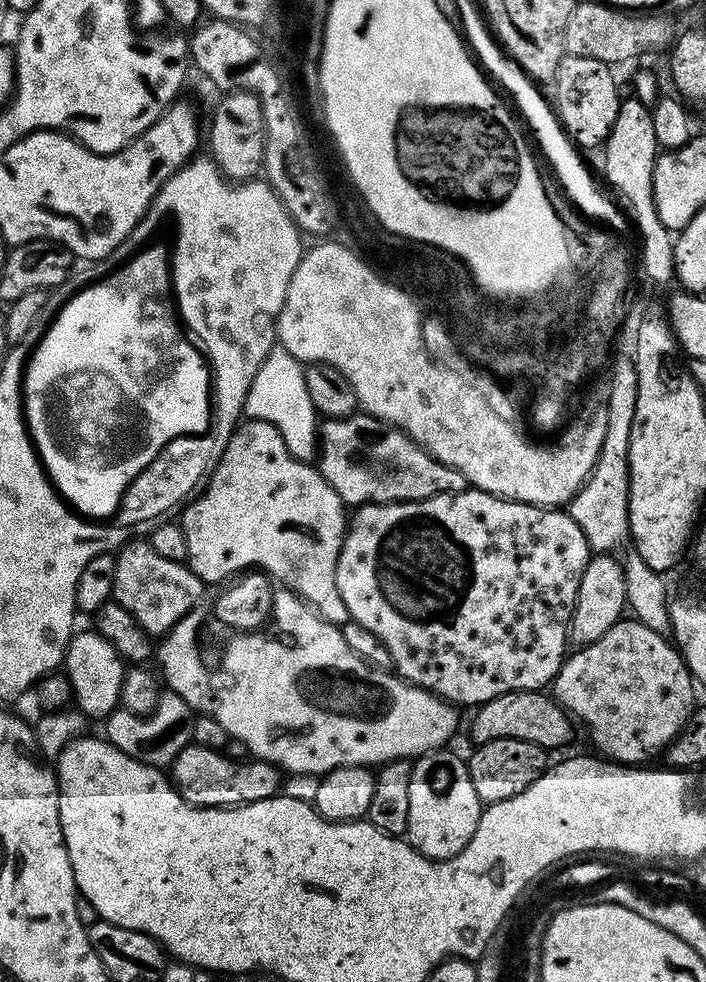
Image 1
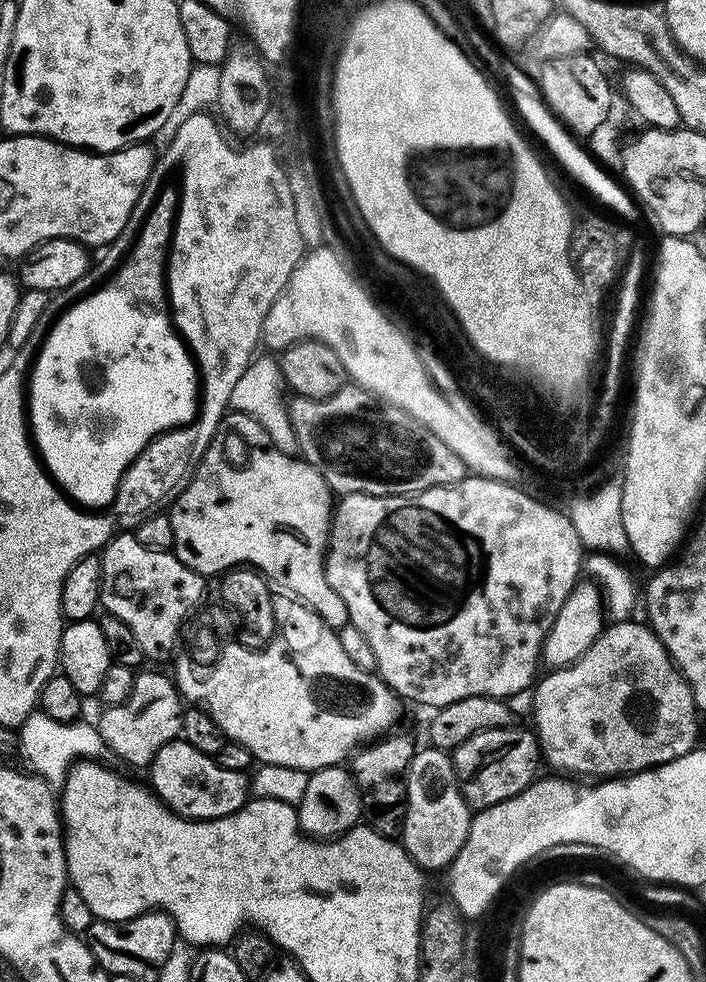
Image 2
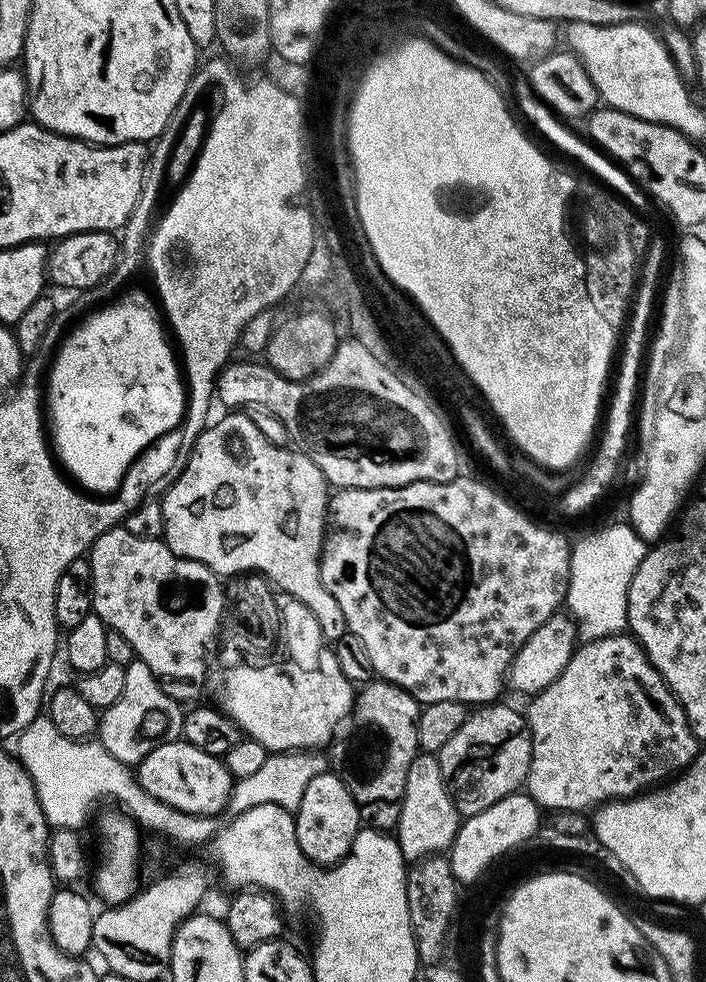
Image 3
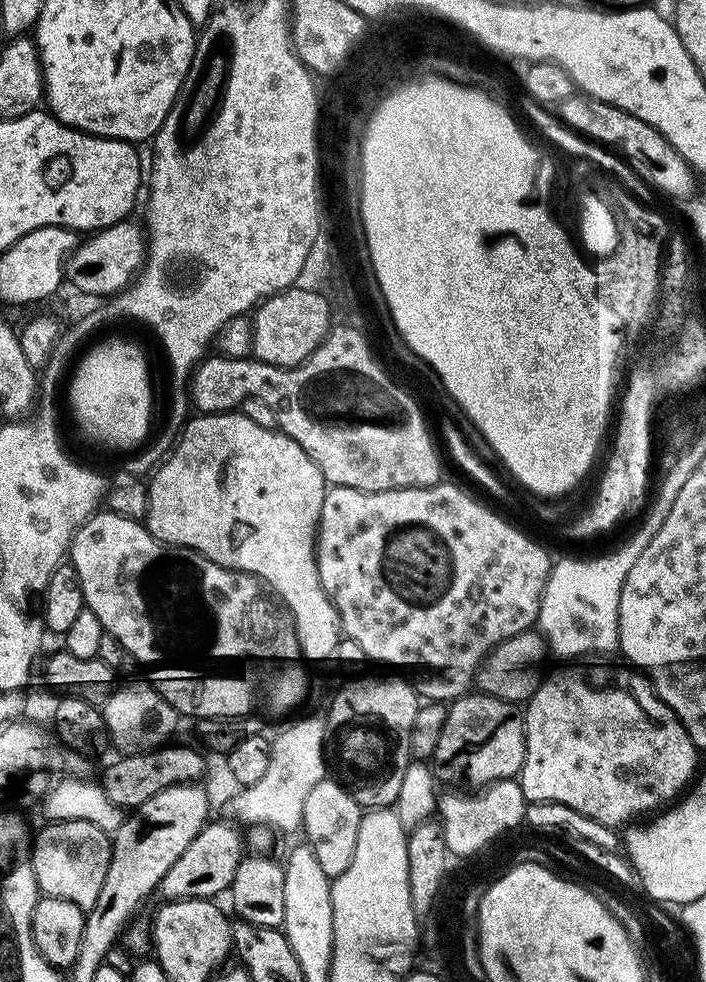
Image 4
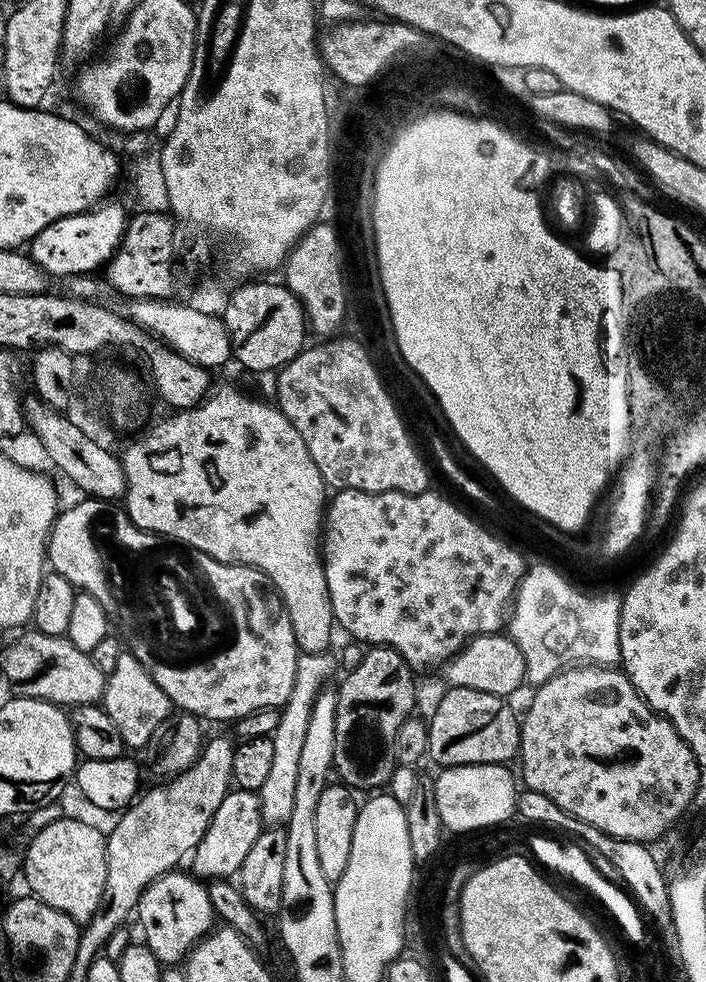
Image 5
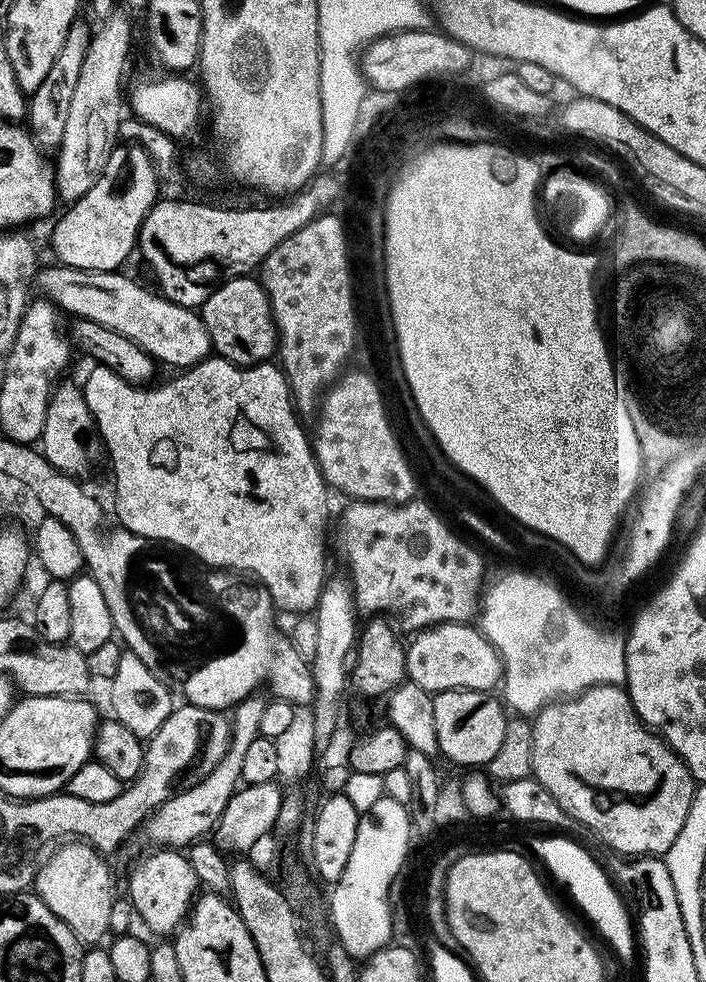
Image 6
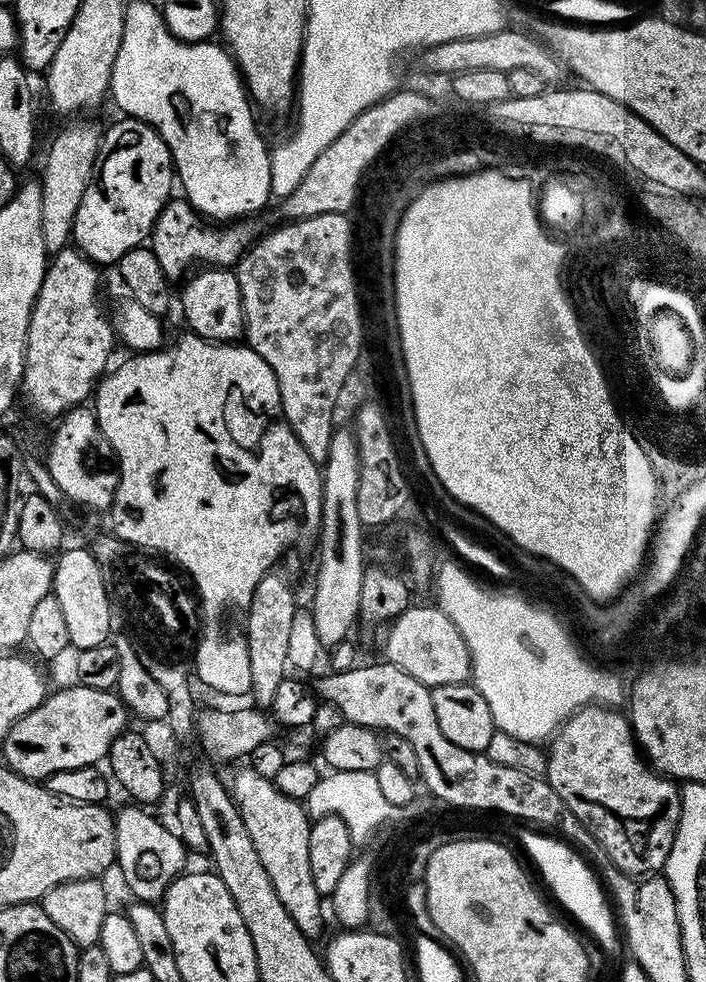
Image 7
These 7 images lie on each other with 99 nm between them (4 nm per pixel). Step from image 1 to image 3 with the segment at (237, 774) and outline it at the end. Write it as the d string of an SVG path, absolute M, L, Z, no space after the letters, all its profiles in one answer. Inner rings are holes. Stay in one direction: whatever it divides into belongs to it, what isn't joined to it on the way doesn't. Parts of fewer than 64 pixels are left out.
M182 738L150 750L150 754L146 754L146 758L135 765L134 773L136 782L151 797L174 810L195 816L220 816L228 807L234 783L221 757L206 754Z

